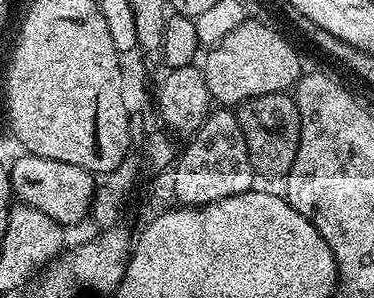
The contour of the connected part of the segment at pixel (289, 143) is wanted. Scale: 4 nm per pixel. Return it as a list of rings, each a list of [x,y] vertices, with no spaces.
[[[284,92],[250,98],[247,102],[239,103],[237,115],[254,173],[259,176],[264,174],[267,178],[287,175],[293,164],[293,156],[297,156],[297,144],[301,136],[301,120],[294,97]]]

